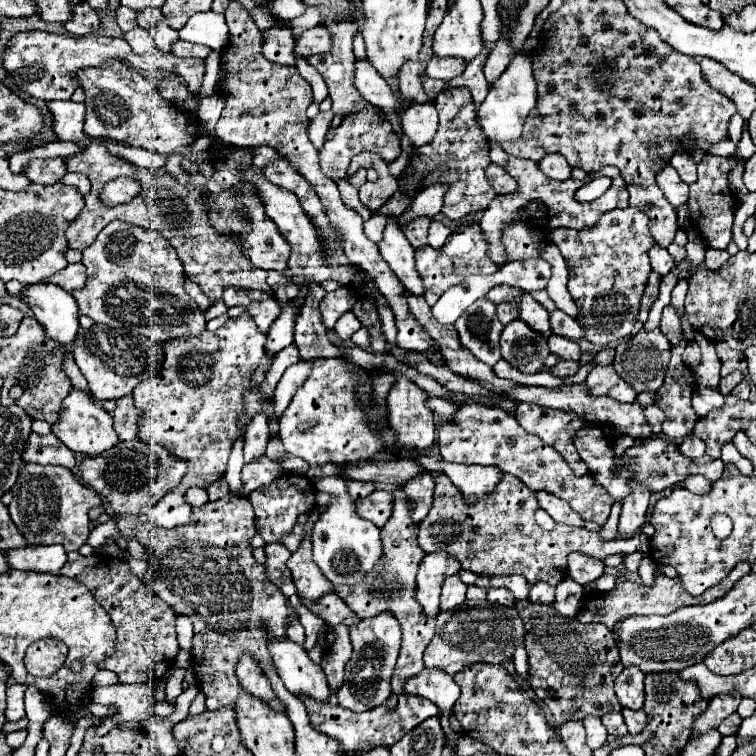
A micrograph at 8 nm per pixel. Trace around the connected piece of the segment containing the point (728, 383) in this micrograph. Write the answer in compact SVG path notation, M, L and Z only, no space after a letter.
M734 371L734 373L730 373L728 377L724 377L724 379L720 379L720 393L724 393L724 395L728 395L740 381L744 379L744 375L742 375L742 371Z

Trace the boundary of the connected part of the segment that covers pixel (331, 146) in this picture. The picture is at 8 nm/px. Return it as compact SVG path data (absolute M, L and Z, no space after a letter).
M366 107L364 111L360 113L352 113L352 115L346 115L342 119L342 123L332 129L328 135L326 135L326 143L320 151L320 167L324 171L326 177L330 179L344 179L346 178L353 186L360 188L360 186L366 181L366 176L363 171L358 171L354 176L349 177L347 174L348 163L350 159L360 153L360 151L372 151L372 153L378 153L384 161L394 161L398 155L400 155L400 137L392 131L392 125L378 117L378 111L376 107Z

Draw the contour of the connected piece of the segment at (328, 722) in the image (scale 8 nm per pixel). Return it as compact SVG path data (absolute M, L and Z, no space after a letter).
M392 695L386 703L382 703L380 707L374 707L372 711L362 711L362 713L354 713L354 711L348 711L340 705L332 707L328 703L314 703L312 699L308 697L302 697L308 713L310 713L310 719L312 719L312 725L338 739L344 747L346 753L354 753L362 741L370 741L374 747L376 745L394 745L402 735L406 735L412 727L416 727L418 723L422 723L424 719L432 717L432 715L438 715L440 709L434 705L434 703L428 703L428 699L420 699L418 695Z

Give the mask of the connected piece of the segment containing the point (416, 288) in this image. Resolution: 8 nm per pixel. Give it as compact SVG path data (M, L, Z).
M388 215L386 219L388 219L388 227L384 229L382 241L378 243L380 253L386 259L386 263L390 265L390 269L396 273L400 283L408 291L422 295L424 293L422 281L420 281L416 267L414 267L414 247L408 243L408 239L398 223L398 217Z

